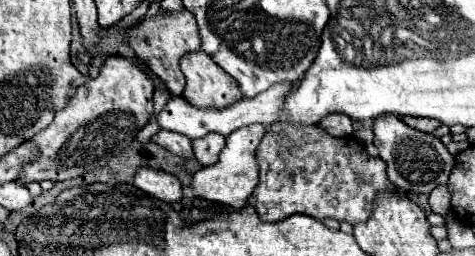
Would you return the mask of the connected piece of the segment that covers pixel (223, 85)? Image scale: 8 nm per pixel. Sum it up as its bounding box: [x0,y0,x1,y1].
[180,49,242,107]

